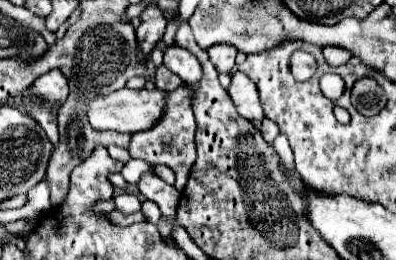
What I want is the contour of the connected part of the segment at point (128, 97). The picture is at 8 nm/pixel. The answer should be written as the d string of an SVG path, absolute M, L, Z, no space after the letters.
M121 88L121 90L115 90L111 94L105 94L105 96L95 96L87 104L89 106L87 118L95 130L117 130L117 132L133 134L133 132L151 128L159 120L161 110L163 110L163 98L165 98L165 92L161 92L161 90Z

